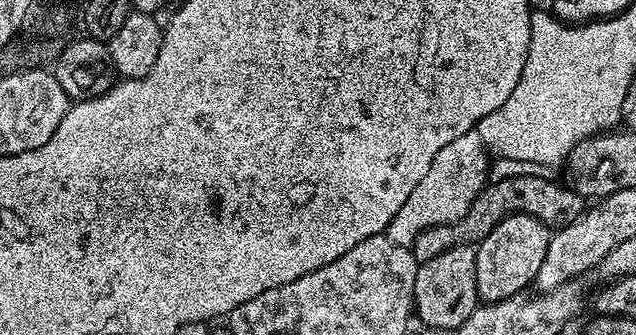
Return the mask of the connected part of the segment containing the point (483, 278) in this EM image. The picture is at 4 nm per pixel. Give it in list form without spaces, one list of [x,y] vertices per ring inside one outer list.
[[[513,214],[476,246],[476,288],[479,299],[483,303],[503,302],[506,298],[518,298],[526,285],[533,283],[540,272],[540,266],[547,255],[549,240],[552,235],[551,227],[545,226],[536,216]]]

